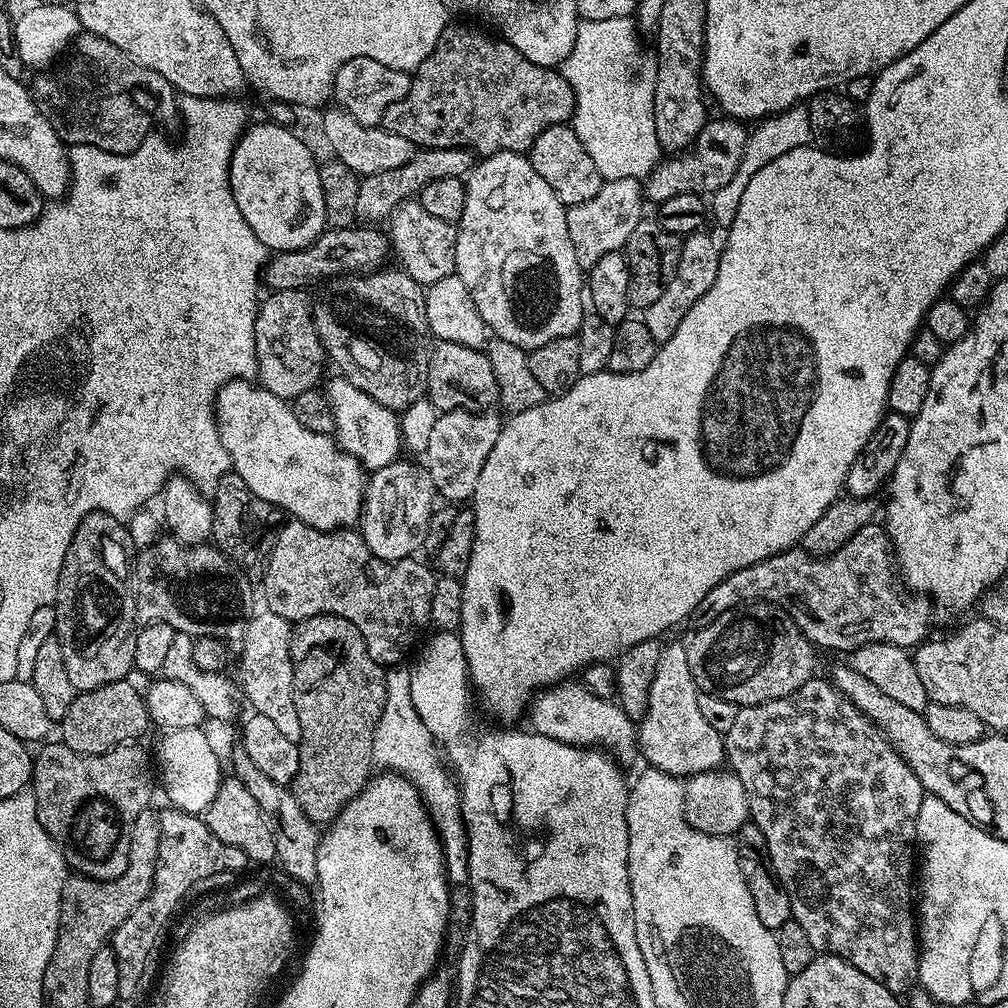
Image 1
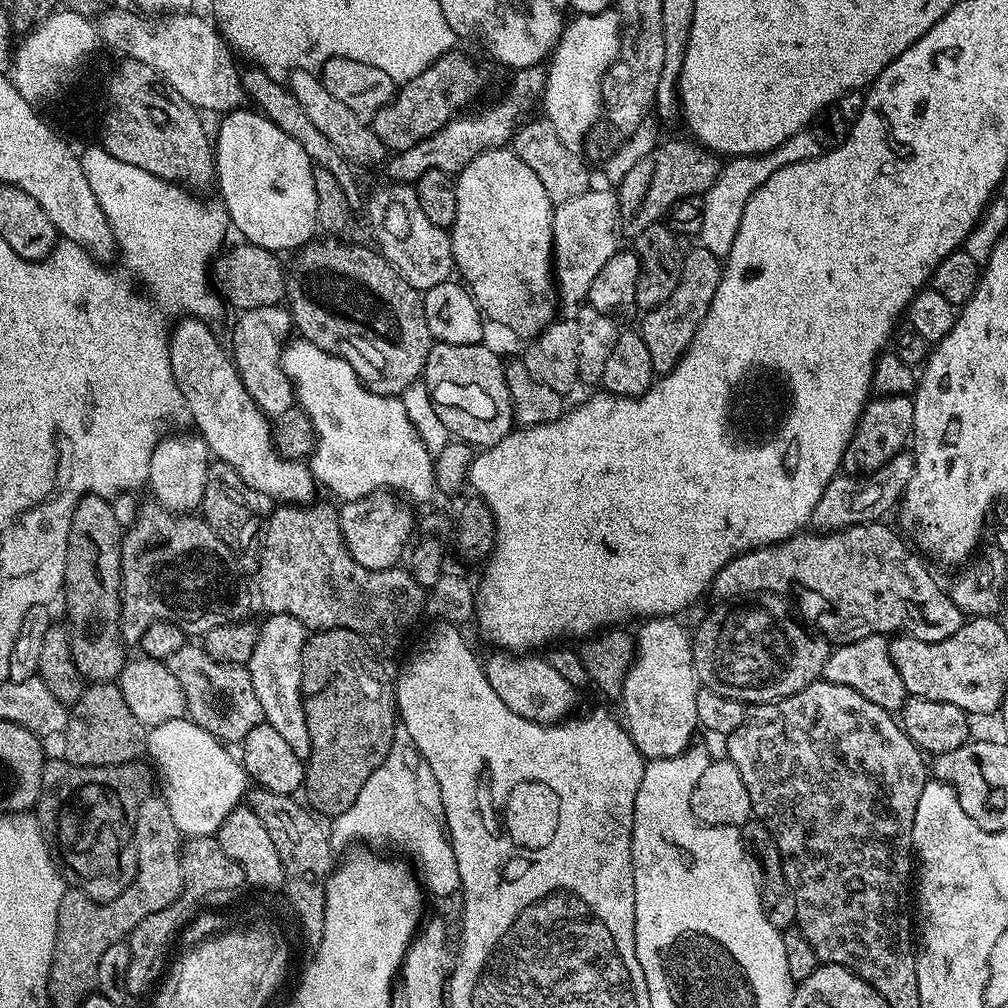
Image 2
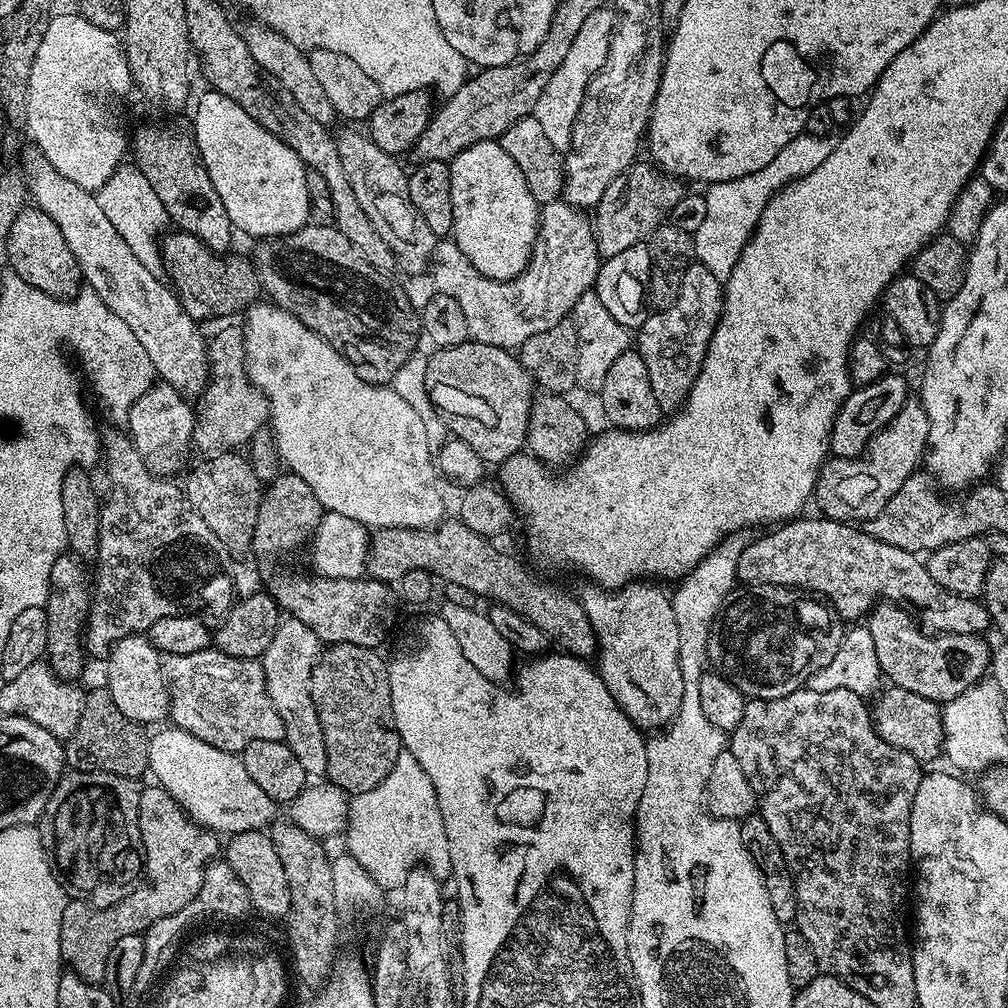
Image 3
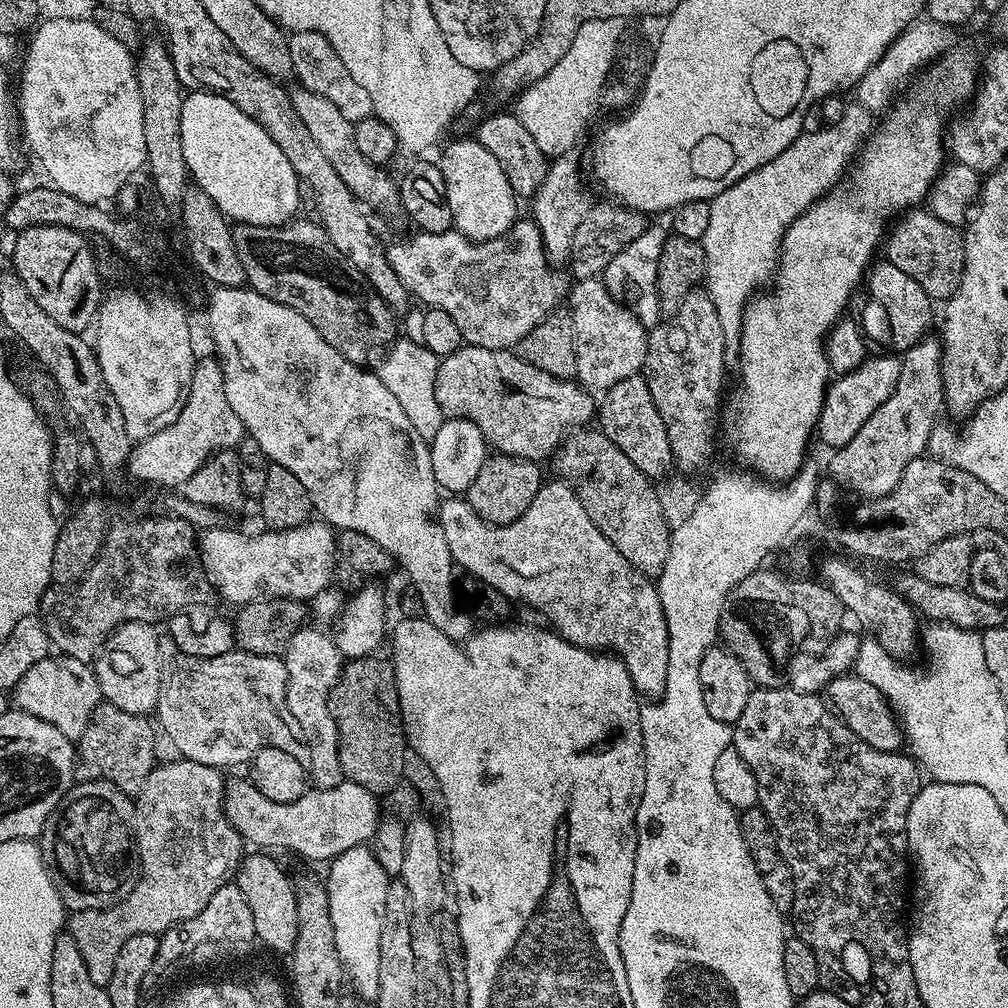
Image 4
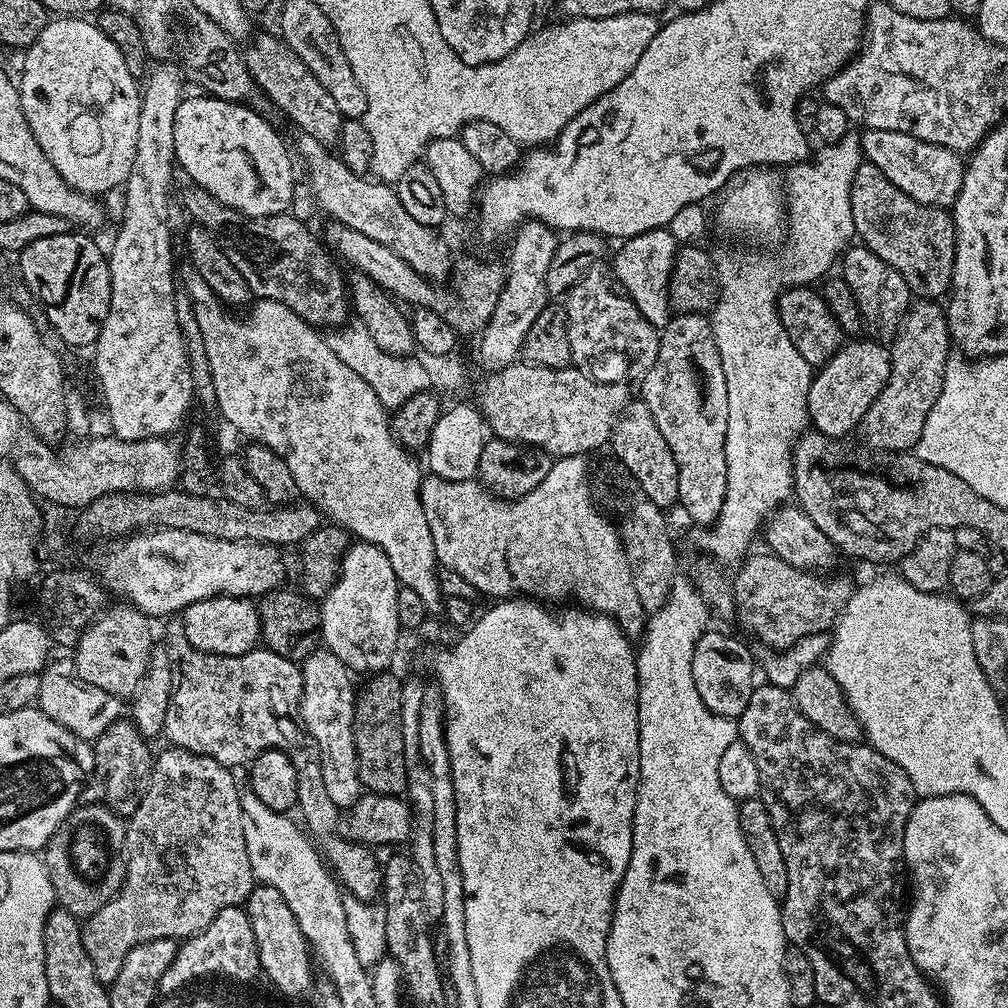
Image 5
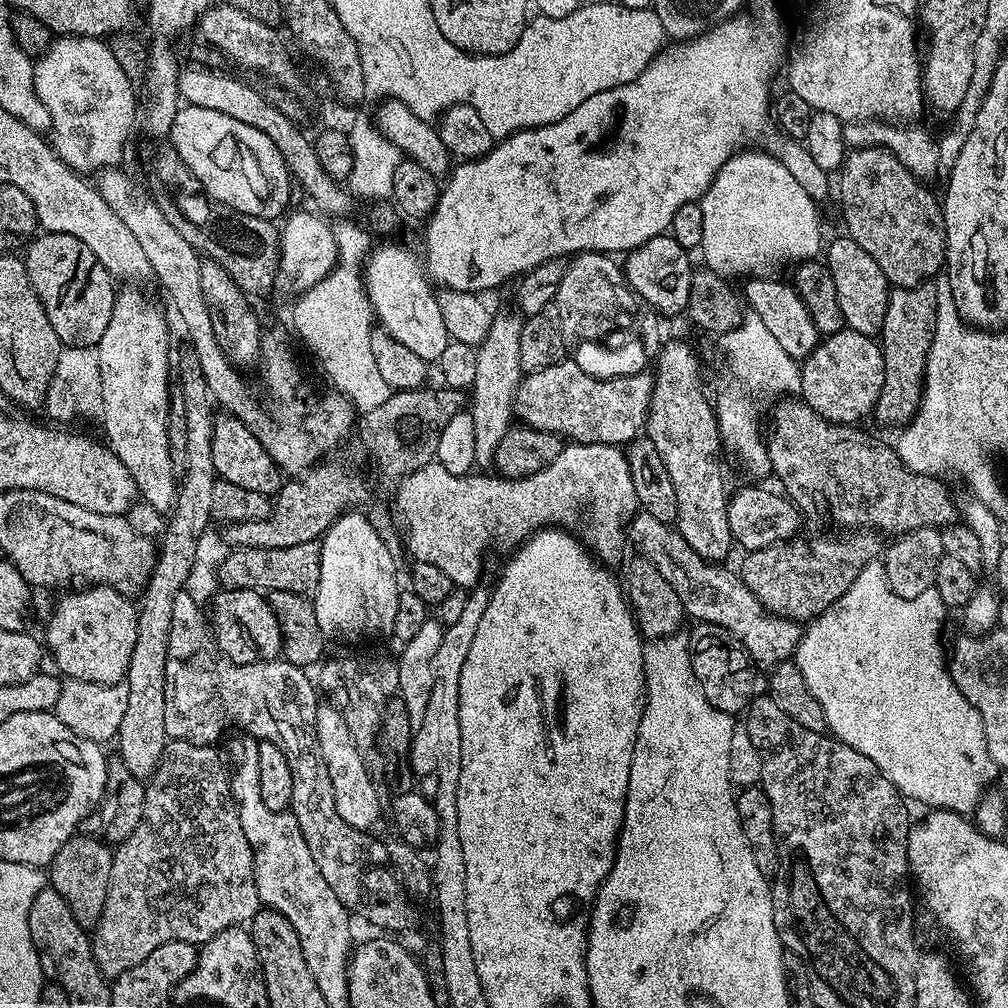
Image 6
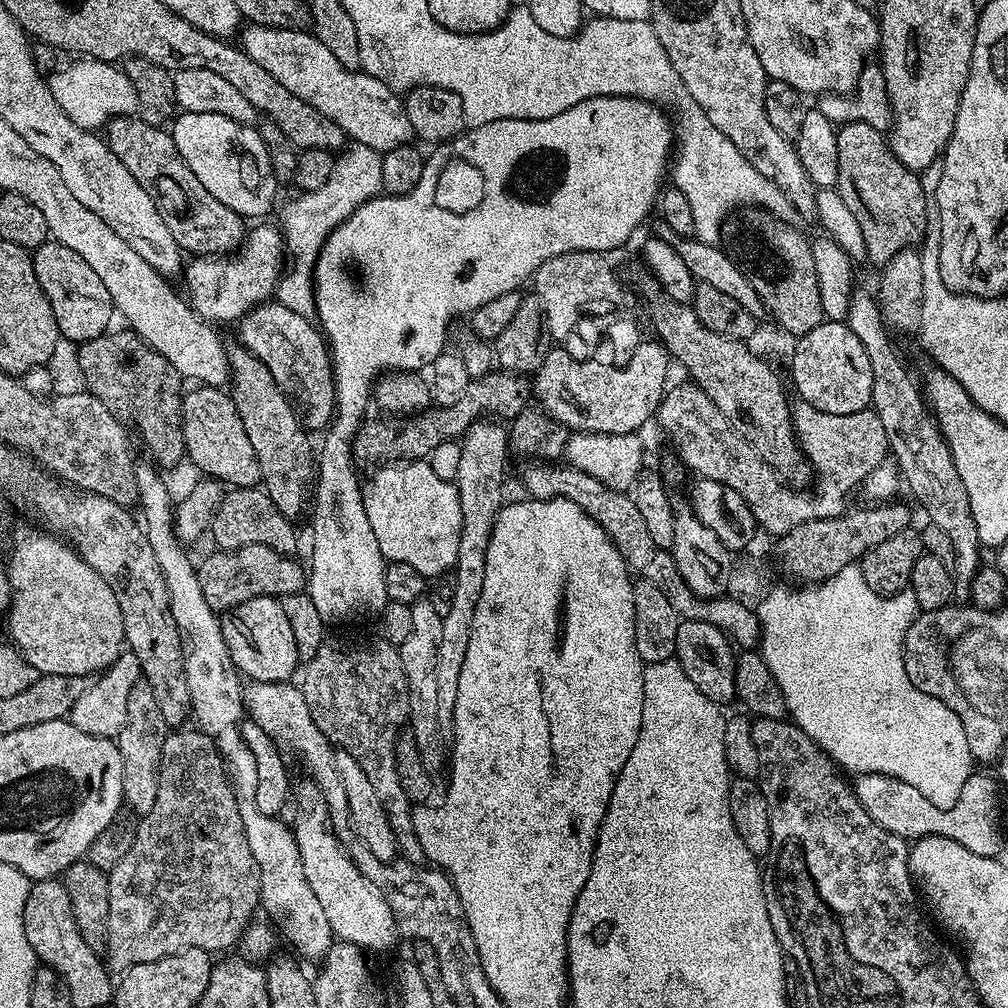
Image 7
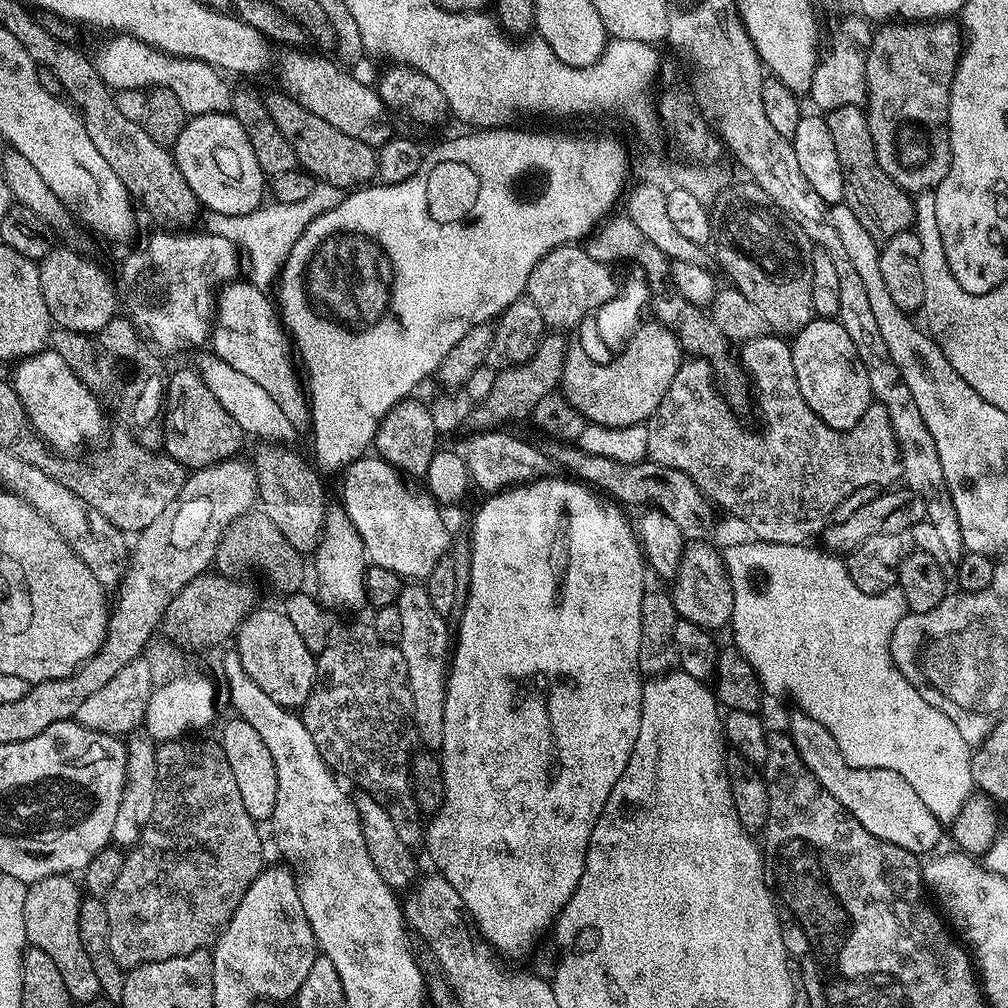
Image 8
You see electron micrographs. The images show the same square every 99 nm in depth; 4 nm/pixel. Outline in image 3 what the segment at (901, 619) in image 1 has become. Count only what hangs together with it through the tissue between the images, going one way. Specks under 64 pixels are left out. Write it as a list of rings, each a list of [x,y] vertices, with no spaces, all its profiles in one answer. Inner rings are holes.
[[[793,518],[765,531],[768,532],[765,536],[745,543],[736,567],[737,581],[743,582],[745,585],[773,584],[815,594],[827,601],[832,611],[844,622],[863,621],[877,604],[887,602],[906,609],[921,628],[932,634],[979,636],[987,633],[986,630],[990,628],[992,619],[983,602],[977,597],[959,596],[938,586],[938,582],[934,582],[934,578],[930,578],[927,563],[917,553],[898,550],[898,546],[890,546],[890,542],[886,542],[879,535],[871,536],[870,533],[860,529],[863,527],[853,526],[842,520],[804,519]]]

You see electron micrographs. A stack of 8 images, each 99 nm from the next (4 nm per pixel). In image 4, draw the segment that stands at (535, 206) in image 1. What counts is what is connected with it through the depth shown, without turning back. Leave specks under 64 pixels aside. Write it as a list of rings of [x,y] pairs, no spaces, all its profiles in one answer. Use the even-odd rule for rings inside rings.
[[[475,138],[456,140],[453,144],[445,146],[444,153],[438,157],[438,163],[442,170],[442,178],[446,178],[446,202],[450,202],[453,229],[473,241],[498,238],[511,230],[512,224],[518,219],[518,197],[506,178],[506,170],[502,170],[498,158],[494,158],[494,154],[486,150],[486,146],[479,144]]]

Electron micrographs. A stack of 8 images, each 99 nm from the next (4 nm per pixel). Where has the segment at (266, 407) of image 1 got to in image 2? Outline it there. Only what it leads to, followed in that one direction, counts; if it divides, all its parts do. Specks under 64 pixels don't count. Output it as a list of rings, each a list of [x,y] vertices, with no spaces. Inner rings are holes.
[[[184,318],[176,329],[171,329],[168,338],[170,354],[170,370],[174,374],[174,382],[184,399],[187,415],[192,415],[196,423],[195,431],[206,442],[209,453],[216,460],[226,462],[226,466],[234,466],[238,470],[238,478],[246,482],[246,486],[254,486],[262,494],[266,494],[273,502],[285,504],[307,504],[318,491],[311,467],[303,459],[282,456],[276,448],[274,428],[269,417],[250,398],[246,386],[236,370],[235,363],[227,351],[220,349],[220,340],[212,333],[213,328],[207,321],[195,318]]]

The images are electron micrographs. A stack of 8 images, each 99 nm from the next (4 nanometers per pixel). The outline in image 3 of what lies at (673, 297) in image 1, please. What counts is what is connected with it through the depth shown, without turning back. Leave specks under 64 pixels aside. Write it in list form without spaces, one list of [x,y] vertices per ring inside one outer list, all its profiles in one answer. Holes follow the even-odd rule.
[[[693,262],[688,265],[686,274],[682,274],[682,286],[678,286],[674,302],[659,310],[649,311],[646,322],[642,322],[642,326],[635,333],[634,344],[642,362],[646,362],[646,371],[650,373],[650,386],[654,390],[656,405],[661,413],[675,412],[690,394],[702,370],[710,338],[723,312],[724,284],[714,278],[714,274],[710,274],[706,266]]]

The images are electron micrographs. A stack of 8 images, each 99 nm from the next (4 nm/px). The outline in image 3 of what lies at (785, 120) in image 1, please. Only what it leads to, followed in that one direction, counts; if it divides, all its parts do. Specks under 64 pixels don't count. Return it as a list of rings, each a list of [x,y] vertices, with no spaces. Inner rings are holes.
[[[795,136],[762,170],[754,170],[754,174],[746,174],[742,178],[734,178],[707,185],[703,193],[706,198],[706,219],[698,226],[692,238],[695,259],[714,274],[721,282],[727,281],[734,270],[746,242],[756,232],[758,222],[762,218],[762,210],[770,202],[776,192],[781,192],[791,180],[809,176],[826,158],[830,158],[833,141],[826,136]]]

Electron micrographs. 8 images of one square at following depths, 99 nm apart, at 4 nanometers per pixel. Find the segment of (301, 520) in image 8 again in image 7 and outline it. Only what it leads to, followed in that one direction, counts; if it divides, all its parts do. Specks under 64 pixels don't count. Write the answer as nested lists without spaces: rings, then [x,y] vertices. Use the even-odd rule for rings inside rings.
[[[236,342],[228,348],[228,367],[230,369],[230,395],[236,404],[238,414],[242,418],[242,426],[246,426],[246,434],[250,438],[250,446],[254,446],[254,454],[258,458],[258,470],[262,487],[267,492],[268,497],[278,506],[278,510],[283,516],[296,518],[296,515],[305,508],[310,500],[310,485],[314,480],[314,444],[308,441],[309,433],[301,423],[301,417],[294,407],[293,401],[285,396],[274,378],[271,377],[270,370],[243,346]]]

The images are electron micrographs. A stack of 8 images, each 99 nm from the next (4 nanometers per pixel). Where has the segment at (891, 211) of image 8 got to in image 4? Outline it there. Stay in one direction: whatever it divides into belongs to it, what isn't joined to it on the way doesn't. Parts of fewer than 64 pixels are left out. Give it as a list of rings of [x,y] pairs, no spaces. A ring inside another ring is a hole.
[[[909,210],[891,225],[886,248],[887,244],[886,259],[910,274],[933,302],[946,302],[958,290],[964,269],[964,233],[957,225],[942,222],[942,218],[927,210]]]

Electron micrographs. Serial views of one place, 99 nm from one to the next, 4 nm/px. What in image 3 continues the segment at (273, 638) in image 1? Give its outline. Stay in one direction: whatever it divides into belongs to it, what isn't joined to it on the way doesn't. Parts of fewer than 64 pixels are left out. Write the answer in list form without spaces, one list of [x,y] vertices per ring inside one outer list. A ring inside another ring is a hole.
[[[284,618],[281,619],[278,630],[274,630],[274,639],[270,646],[266,646],[262,657],[270,702],[274,702],[274,710],[282,714],[286,743],[290,750],[294,750],[302,770],[306,770],[309,778],[323,777],[328,771],[326,738],[322,738],[322,722],[318,722],[312,697],[312,671],[321,655],[322,641],[318,634],[314,634],[310,626],[302,626],[302,622]]]

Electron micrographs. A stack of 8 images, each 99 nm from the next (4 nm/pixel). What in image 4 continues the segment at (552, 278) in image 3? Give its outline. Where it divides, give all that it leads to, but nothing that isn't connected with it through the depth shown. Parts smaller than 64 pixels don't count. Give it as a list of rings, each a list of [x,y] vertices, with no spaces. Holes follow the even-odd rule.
[[[518,218],[506,234],[481,241],[468,240],[453,228],[442,234],[419,231],[410,240],[387,245],[385,256],[390,266],[394,267],[399,280],[415,299],[417,297],[428,304],[427,307],[441,309],[448,317],[453,318],[465,343],[482,349],[507,351],[517,347],[520,340],[542,318],[555,311],[570,290],[570,280],[566,274],[565,277],[558,270],[544,267],[546,255],[540,227],[533,220],[525,220]]]

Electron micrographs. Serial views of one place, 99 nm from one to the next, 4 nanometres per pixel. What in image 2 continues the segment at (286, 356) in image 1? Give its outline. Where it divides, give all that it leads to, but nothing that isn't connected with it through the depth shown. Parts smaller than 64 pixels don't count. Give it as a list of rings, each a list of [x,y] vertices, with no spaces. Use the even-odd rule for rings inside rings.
[[[276,304],[260,306],[258,309],[246,309],[241,311],[238,317],[240,321],[232,328],[230,355],[257,408],[261,408],[269,418],[278,417],[294,404],[292,382],[280,367],[282,349],[289,339],[288,331],[291,333],[294,328],[292,316],[287,307]]]

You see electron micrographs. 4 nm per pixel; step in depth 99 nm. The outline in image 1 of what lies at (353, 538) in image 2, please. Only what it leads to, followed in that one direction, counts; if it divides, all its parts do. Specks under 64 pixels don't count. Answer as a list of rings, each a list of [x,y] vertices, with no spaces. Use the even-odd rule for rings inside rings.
[[[397,458],[392,464],[375,469],[367,479],[364,492],[364,511],[358,531],[364,537],[364,545],[383,560],[406,560],[415,557],[423,549],[430,518],[438,504],[436,487],[423,463]]]

